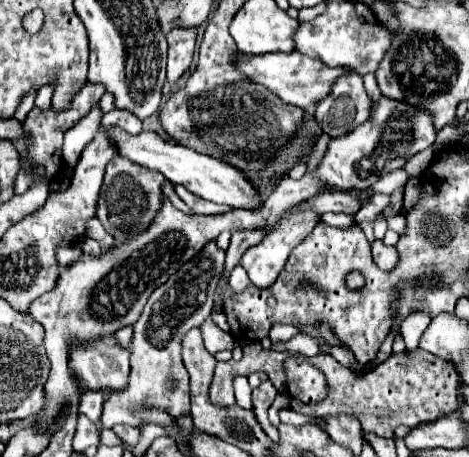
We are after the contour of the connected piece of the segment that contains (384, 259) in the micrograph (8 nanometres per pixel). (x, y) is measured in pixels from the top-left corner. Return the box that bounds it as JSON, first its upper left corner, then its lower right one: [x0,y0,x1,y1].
[372,240,398,272]

